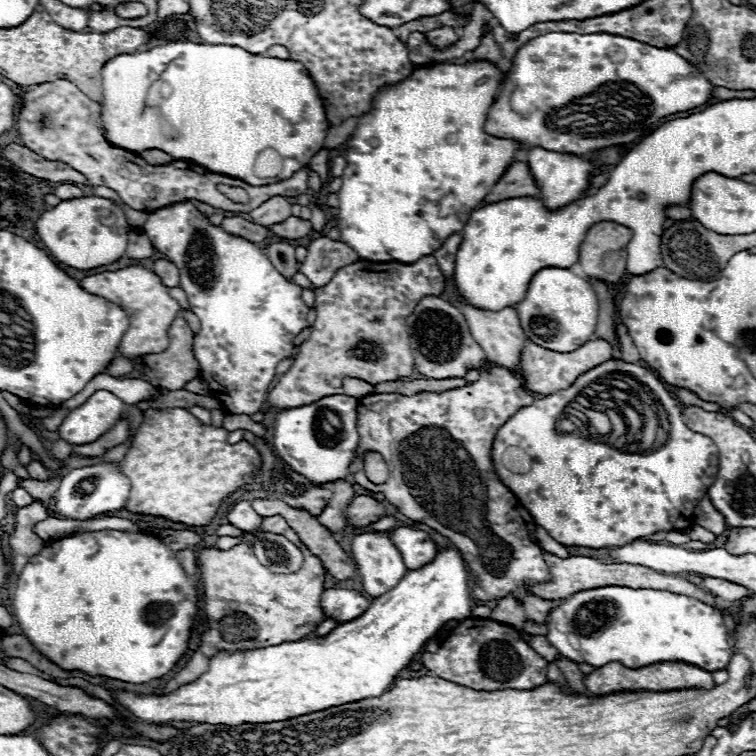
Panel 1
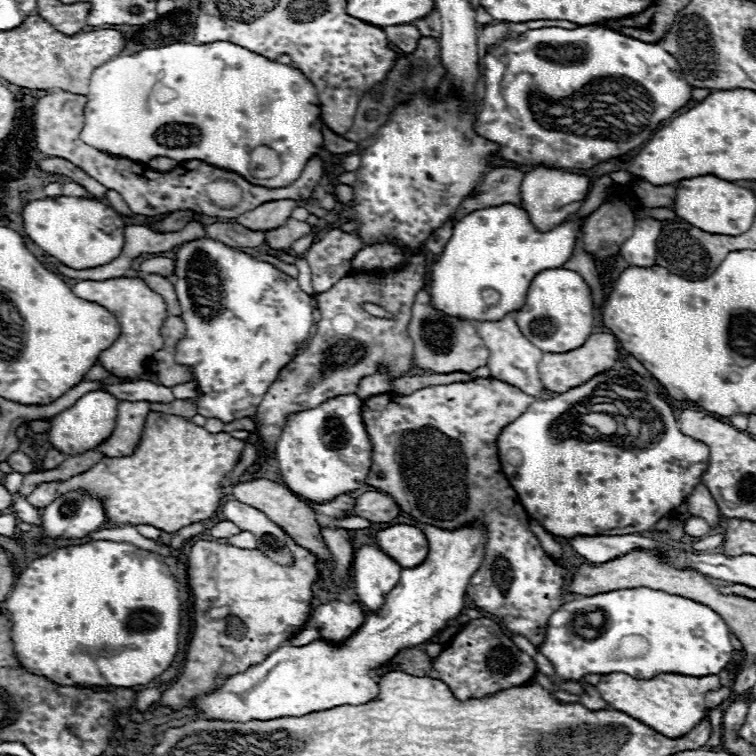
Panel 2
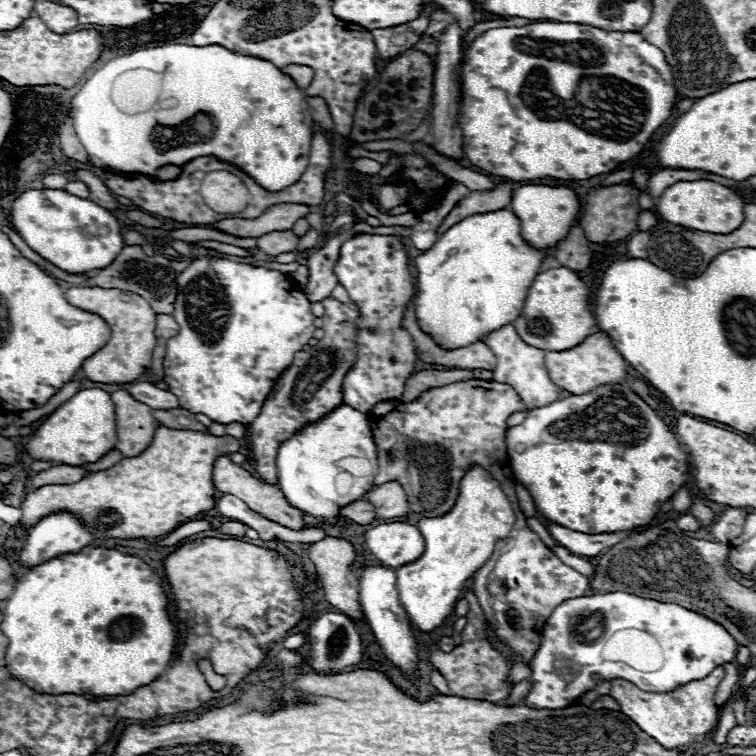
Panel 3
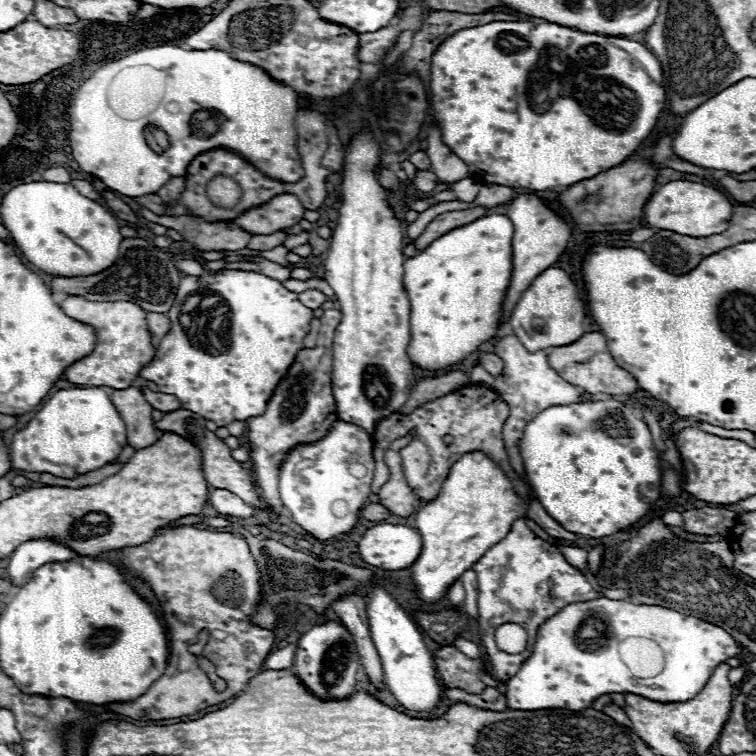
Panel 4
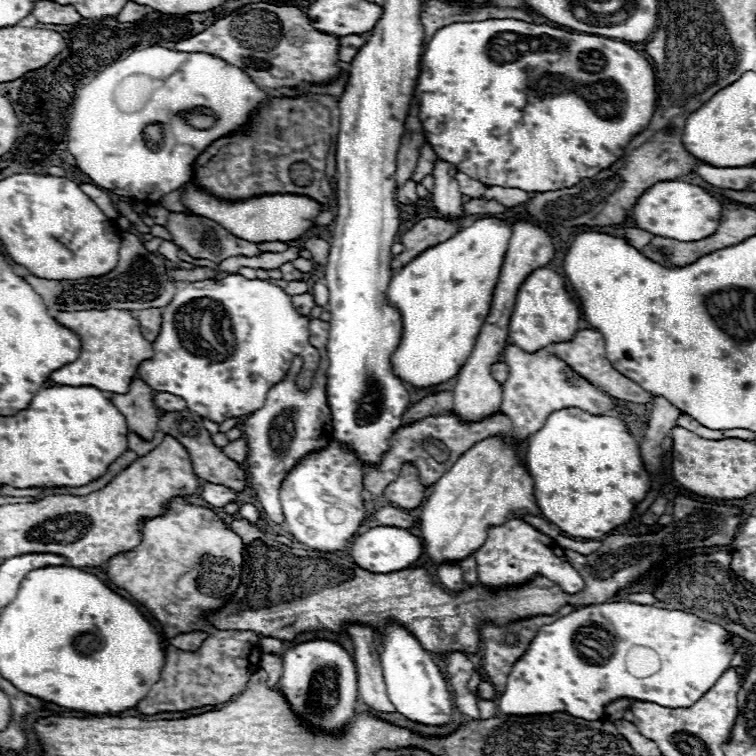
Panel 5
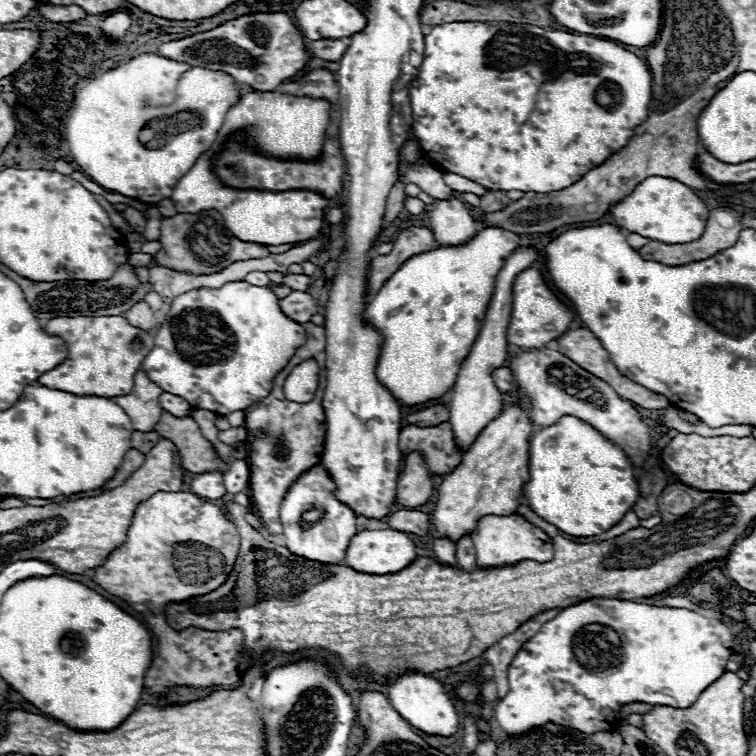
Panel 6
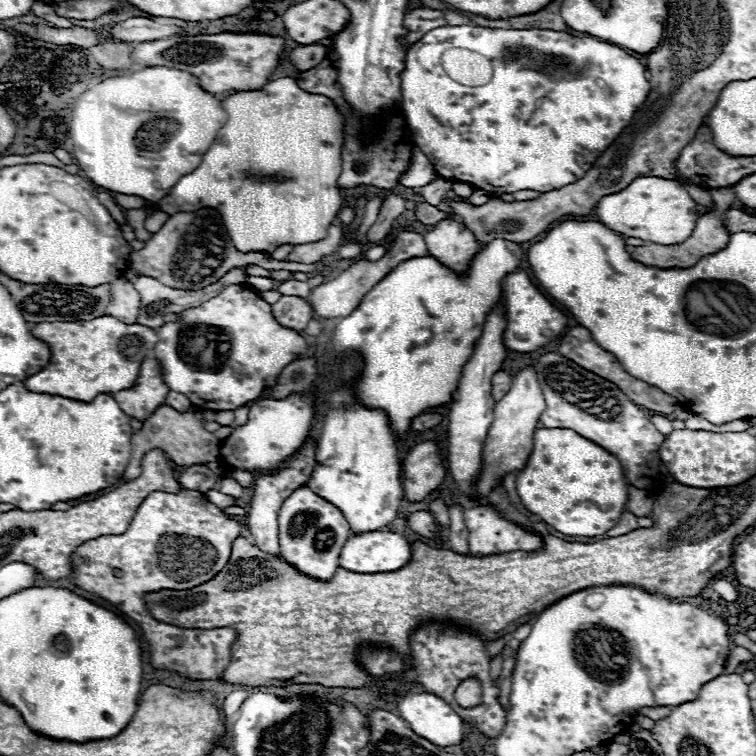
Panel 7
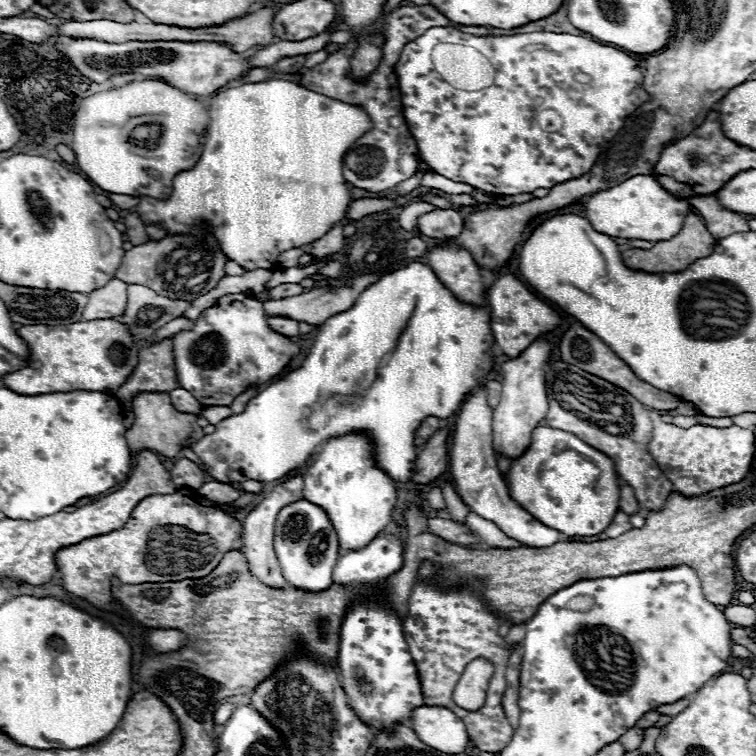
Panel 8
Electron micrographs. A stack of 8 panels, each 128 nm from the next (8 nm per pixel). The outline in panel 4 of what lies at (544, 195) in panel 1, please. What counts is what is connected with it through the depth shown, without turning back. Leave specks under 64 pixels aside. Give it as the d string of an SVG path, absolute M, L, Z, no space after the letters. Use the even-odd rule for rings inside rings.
M530 192L516 194L506 206L506 216L514 224L514 238L512 238L514 272L512 272L510 288L504 298L504 320L508 320L510 312L514 310L516 302L520 300L520 292L524 292L524 288L528 288L528 284L532 284L532 280L540 272L550 268L560 258L560 254L564 252L564 248L572 236L572 230L566 224L566 220L556 210L552 210L546 200L538 198L536 194L530 194Z

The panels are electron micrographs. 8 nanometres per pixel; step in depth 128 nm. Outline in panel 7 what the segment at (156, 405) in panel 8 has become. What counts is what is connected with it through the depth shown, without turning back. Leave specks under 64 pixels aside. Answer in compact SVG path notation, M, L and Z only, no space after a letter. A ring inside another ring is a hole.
M160 406L144 424L142 430L132 436L132 458L124 470L124 480L132 480L140 476L140 466L142 458L148 450L152 448L162 448L172 462L178 466L194 466L194 464L206 464L206 462L218 462L220 454L220 440L204 430L202 424L202 414L198 410L188 410L188 412L176 412L170 406Z

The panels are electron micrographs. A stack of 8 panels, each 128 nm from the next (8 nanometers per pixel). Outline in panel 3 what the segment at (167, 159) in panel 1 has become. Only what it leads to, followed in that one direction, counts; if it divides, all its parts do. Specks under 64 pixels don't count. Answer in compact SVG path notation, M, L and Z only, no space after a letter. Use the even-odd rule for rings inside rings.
M166 164L166 166L162 166L162 168L156 170L156 178L158 180L176 180L176 176L180 176L180 172L182 172L180 166Z

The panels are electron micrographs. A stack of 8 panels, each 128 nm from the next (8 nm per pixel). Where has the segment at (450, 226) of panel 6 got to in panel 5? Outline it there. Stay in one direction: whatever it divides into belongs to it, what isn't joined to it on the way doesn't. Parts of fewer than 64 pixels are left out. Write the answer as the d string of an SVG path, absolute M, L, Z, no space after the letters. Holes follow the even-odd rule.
M436 160L434 166L434 190L432 190L432 202L434 208L442 214L442 218L448 220L456 220L456 218L464 218L464 210L462 210L462 194L458 190L458 180L456 180L456 172L458 168L452 168L452 164L448 164L446 160Z

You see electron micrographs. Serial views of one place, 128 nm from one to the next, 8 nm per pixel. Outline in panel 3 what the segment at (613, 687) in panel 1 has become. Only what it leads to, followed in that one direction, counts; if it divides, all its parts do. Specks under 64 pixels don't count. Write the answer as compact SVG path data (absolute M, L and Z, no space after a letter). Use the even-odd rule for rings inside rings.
M720 666L720 668L714 668L704 680L692 680L692 684L684 684L680 688L674 688L672 692L644 692L628 680L610 680L610 696L618 702L620 710L628 718L632 718L646 734L650 734L664 748L684 748L684 746L690 746L692 742L698 742L702 736L706 736L718 724L720 710L716 710L712 698L714 698L714 692L722 678L724 678L724 668Z

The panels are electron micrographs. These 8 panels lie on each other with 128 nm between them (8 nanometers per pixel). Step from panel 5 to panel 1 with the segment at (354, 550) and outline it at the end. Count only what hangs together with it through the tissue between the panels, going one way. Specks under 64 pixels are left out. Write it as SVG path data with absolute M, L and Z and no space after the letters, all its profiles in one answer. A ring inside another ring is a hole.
M396 528L392 530L392 542L400 550L402 560L408 570L428 564L428 560L432 560L432 556L436 556L438 552L436 544L422 530Z

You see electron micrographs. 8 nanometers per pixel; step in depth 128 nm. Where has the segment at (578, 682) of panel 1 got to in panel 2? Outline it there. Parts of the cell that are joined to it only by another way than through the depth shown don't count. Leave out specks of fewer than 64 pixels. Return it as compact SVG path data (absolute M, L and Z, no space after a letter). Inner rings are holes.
M580 680L582 684L584 684L584 692L580 694L580 704L582 706L586 706L588 710L602 710L602 708L606 708L608 704L600 698L600 694L598 694L598 690L594 688L594 686L590 686L590 684L586 684L584 680Z

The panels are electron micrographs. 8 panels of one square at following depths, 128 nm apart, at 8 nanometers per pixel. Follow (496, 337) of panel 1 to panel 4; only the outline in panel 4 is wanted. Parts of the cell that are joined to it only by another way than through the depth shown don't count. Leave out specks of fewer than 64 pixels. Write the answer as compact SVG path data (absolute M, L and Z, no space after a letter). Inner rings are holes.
M510 334L510 336L502 336L494 340L494 352L496 356L500 356L504 360L504 372L500 376L496 376L496 390L500 392L500 396L510 404L510 416L502 428L502 438L504 438L504 446L508 452L508 460L510 466L518 476L525 478L525 471L522 468L522 458L520 458L520 450L518 450L518 442L524 436L524 428L526 424L530 424L534 420L534 416L538 412L542 412L544 408L556 406L556 404L572 404L572 402L580 402L584 400L584 392L568 382L564 382L554 368L550 368L546 354L540 352L528 352L520 340Z

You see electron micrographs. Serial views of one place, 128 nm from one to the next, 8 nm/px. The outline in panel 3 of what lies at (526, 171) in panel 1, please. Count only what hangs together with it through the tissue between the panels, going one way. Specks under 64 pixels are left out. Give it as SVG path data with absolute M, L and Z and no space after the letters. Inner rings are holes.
M498 182L498 184L494 184L492 190L472 190L464 200L460 200L452 208L452 212L446 216L446 220L438 228L438 234L452 228L454 224L464 220L466 216L482 214L482 212L494 212L494 210L502 210L502 208L510 206L512 190L514 188L510 182Z

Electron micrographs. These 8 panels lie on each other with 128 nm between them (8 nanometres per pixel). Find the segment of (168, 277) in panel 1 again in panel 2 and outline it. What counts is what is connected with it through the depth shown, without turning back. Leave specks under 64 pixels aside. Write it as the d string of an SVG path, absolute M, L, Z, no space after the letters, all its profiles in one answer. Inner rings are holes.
M156 256L156 258L144 260L144 262L140 264L140 270L142 270L142 272L148 272L148 274L160 274L160 276L166 276L166 278L168 278L168 276L174 274L174 260Z

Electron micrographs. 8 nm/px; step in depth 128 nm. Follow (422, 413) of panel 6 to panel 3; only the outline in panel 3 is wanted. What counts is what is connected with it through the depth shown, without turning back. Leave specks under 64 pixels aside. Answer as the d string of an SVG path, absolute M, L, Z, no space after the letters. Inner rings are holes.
M422 370L412 374L406 384L404 384L404 392L402 392L402 402L412 402L416 400L424 390L434 388L434 386L446 386L452 382L464 382L464 380L472 380L474 374L472 370Z

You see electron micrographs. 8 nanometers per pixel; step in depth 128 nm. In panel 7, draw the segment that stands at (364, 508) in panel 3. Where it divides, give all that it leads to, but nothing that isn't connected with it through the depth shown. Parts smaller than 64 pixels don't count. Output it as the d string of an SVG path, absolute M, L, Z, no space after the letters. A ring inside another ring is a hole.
M424 510L412 512L412 514L408 514L406 522L416 534L420 534L424 538L434 538L436 536L438 526L436 526L436 520L434 520L434 516L430 512L424 512Z

